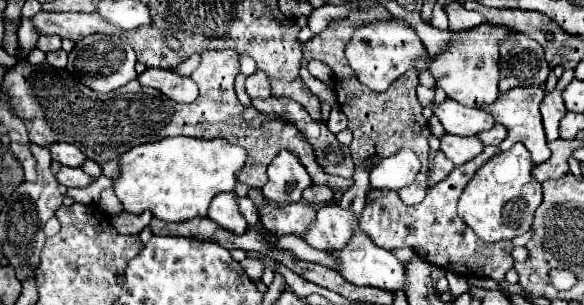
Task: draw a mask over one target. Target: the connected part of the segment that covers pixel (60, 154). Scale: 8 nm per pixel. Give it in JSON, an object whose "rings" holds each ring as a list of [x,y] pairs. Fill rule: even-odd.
{"rings":[[[53,143],[49,151],[53,161],[59,161],[61,165],[67,165],[67,167],[81,167],[87,161],[87,155],[71,143]]]}

